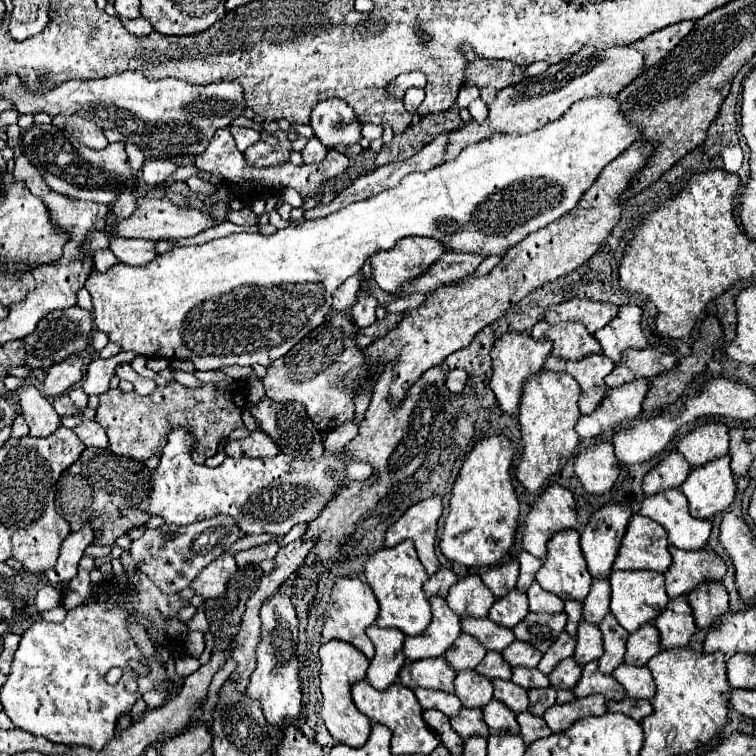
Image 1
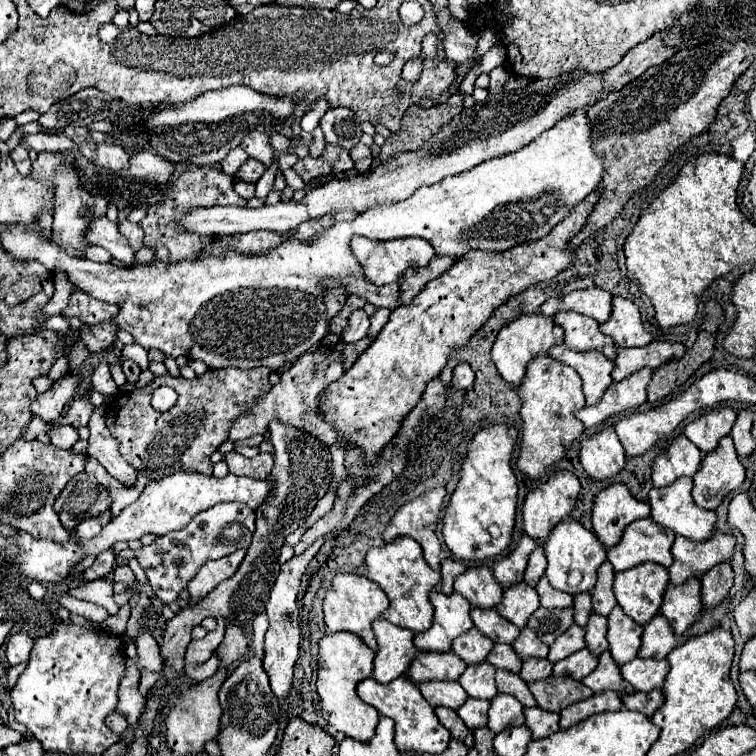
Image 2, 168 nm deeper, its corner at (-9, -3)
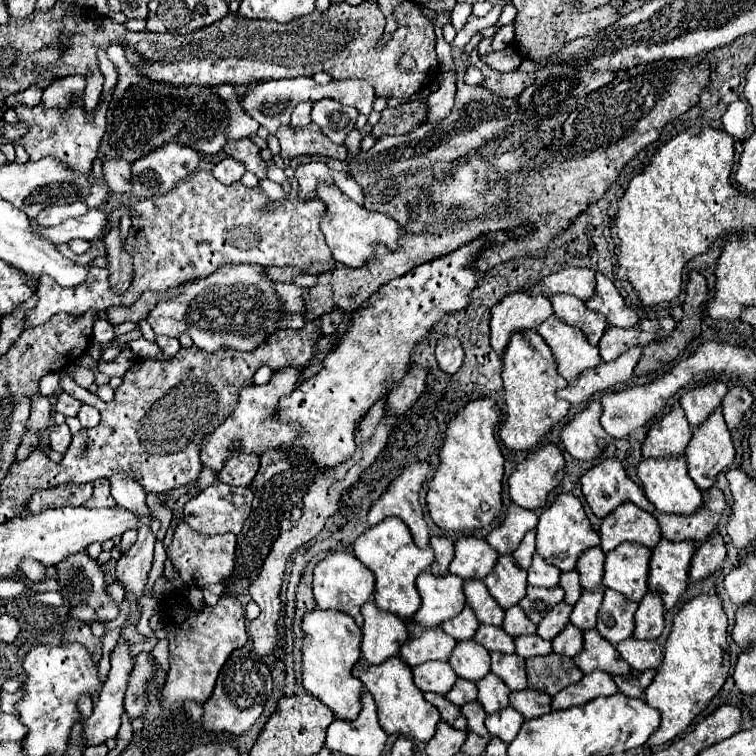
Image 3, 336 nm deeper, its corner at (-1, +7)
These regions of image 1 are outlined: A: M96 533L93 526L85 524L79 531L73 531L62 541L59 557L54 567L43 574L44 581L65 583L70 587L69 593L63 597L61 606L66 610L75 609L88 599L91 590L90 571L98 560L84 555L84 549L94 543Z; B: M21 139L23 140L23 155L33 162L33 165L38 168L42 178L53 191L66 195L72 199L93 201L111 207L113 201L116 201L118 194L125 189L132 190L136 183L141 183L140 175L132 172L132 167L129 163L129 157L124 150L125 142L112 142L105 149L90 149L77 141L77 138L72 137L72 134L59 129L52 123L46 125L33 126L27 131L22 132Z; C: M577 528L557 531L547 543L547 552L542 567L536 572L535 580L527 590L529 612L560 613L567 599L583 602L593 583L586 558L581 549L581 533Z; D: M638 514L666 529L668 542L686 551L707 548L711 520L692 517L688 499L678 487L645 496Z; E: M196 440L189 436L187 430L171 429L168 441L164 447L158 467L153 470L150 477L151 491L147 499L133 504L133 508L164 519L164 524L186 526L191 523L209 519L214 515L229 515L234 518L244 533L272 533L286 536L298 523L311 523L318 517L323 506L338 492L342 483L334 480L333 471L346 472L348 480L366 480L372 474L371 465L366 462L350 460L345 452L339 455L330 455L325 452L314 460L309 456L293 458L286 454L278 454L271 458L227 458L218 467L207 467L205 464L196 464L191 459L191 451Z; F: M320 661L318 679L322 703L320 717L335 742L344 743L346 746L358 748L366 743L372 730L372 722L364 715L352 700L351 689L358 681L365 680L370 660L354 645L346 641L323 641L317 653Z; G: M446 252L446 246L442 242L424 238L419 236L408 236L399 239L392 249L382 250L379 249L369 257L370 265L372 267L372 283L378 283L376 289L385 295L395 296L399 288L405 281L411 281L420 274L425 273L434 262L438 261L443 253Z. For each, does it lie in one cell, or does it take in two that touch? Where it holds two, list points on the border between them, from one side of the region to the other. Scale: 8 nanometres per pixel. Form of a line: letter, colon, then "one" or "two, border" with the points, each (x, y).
A: two, border (84, 555), (78, 561), (75, 575), (66, 583)
B: one
C: two, border (534, 580), (545, 590), (557, 594), (564, 602)
D: one
E: one
F: one
G: one

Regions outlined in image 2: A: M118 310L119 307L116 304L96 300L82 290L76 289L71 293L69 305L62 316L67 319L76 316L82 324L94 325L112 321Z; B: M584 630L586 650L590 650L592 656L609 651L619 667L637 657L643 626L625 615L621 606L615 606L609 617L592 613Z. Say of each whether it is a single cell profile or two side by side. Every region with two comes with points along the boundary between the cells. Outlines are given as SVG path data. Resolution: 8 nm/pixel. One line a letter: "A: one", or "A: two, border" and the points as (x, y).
A: one
B: two, border (608, 617), (606, 632), (608, 650)

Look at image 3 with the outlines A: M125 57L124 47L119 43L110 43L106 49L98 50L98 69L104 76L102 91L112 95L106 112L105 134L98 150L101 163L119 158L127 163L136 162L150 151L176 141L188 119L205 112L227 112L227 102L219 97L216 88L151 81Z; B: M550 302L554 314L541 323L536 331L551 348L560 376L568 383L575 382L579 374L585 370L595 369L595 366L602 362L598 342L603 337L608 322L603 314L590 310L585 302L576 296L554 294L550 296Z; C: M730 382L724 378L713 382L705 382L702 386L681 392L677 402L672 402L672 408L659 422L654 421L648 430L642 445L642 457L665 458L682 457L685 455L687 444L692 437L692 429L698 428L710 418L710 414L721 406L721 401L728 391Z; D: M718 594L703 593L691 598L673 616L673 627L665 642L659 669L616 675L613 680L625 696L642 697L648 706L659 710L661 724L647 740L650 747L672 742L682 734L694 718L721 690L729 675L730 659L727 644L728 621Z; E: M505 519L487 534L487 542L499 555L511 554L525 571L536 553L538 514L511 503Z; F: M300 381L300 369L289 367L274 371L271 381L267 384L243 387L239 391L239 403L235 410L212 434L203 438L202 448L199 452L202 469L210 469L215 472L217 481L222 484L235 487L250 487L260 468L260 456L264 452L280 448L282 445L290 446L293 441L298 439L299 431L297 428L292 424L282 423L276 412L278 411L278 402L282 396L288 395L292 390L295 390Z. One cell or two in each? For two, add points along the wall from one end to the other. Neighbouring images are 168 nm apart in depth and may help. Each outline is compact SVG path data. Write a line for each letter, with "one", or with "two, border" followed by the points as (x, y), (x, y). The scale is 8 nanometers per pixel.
A: two, border (106, 49), (106, 57), (117, 70), (117, 81), (110, 92)
B: two, border (555, 313), (563, 321), (577, 327), (584, 337), (597, 347)
C: two, border (677, 401), (684, 415), (692, 428)
D: two, border (656, 669), (652, 680), (643, 692), (643, 697)
E: two, border (535, 529), (529, 530), (522, 537), (512, 555)
F: two, border (259, 456), (256, 453), (236, 450), (216, 473)

